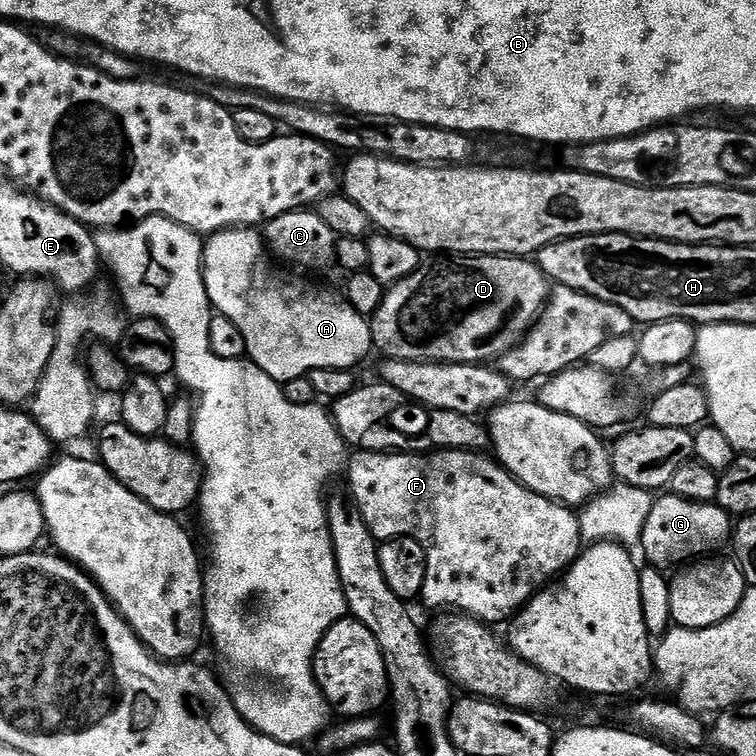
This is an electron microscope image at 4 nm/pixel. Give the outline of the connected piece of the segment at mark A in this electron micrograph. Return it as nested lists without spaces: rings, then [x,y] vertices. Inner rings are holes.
[[[225,228],[223,232],[211,233],[204,245],[204,285],[208,297],[219,315],[230,318],[242,330],[247,359],[277,382],[307,376],[319,368],[355,369],[355,364],[362,363],[374,348],[369,317],[358,314],[339,291],[331,292],[316,284],[291,284],[282,273],[272,269],[271,263],[261,233],[252,228]]]

